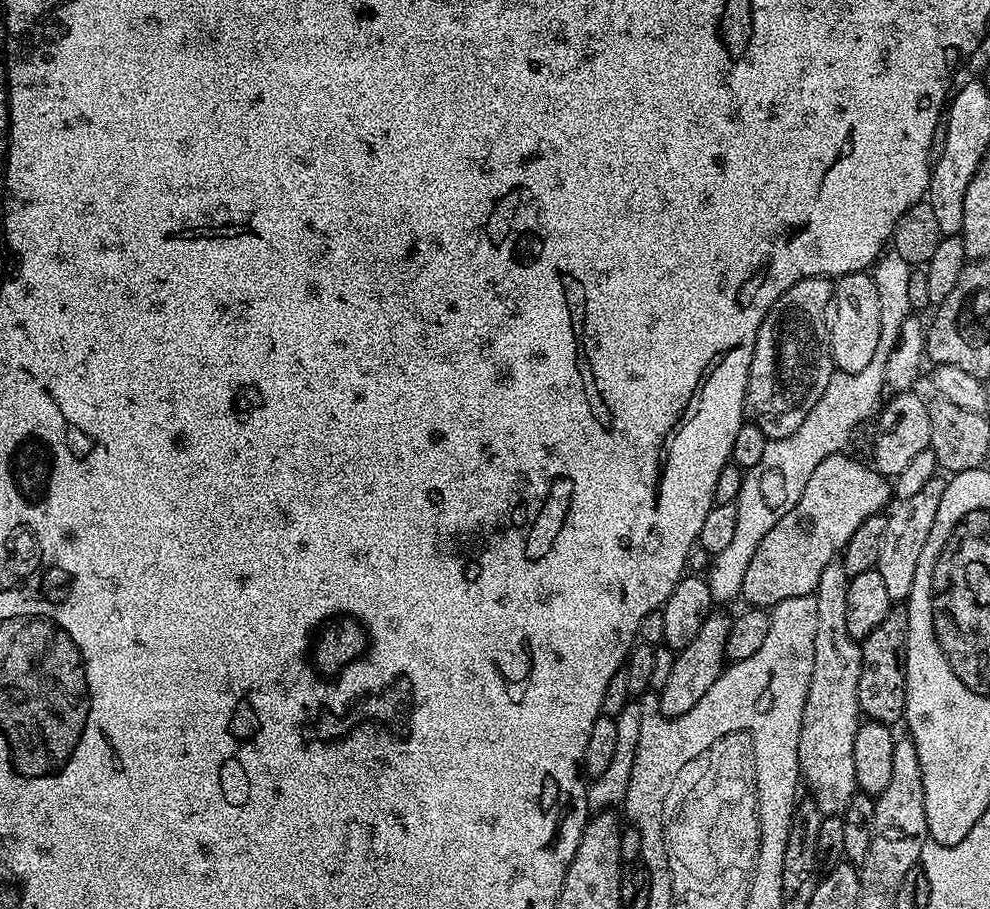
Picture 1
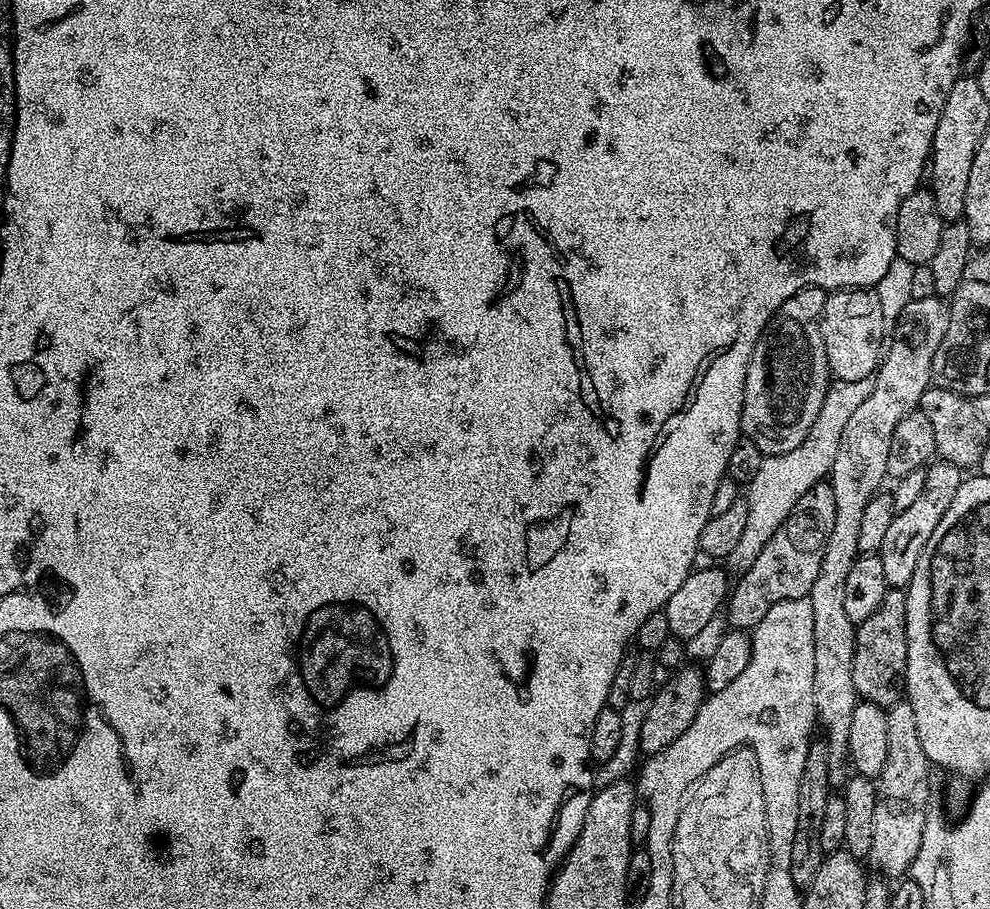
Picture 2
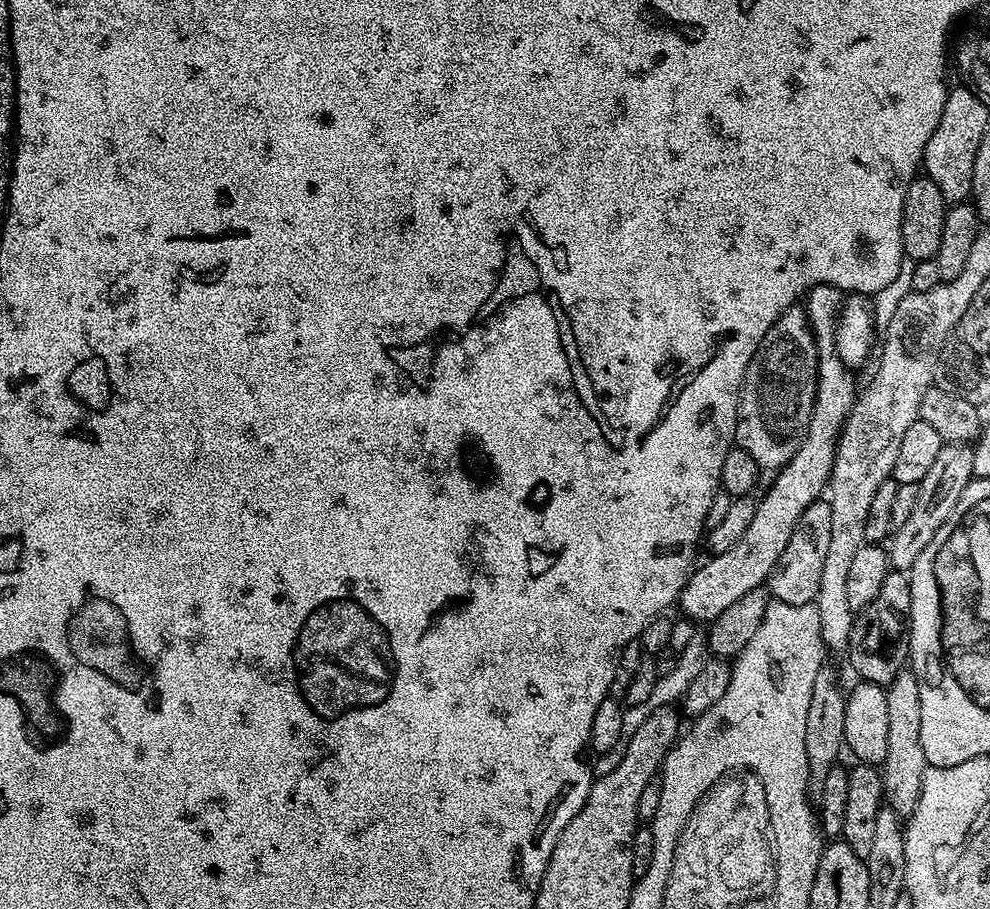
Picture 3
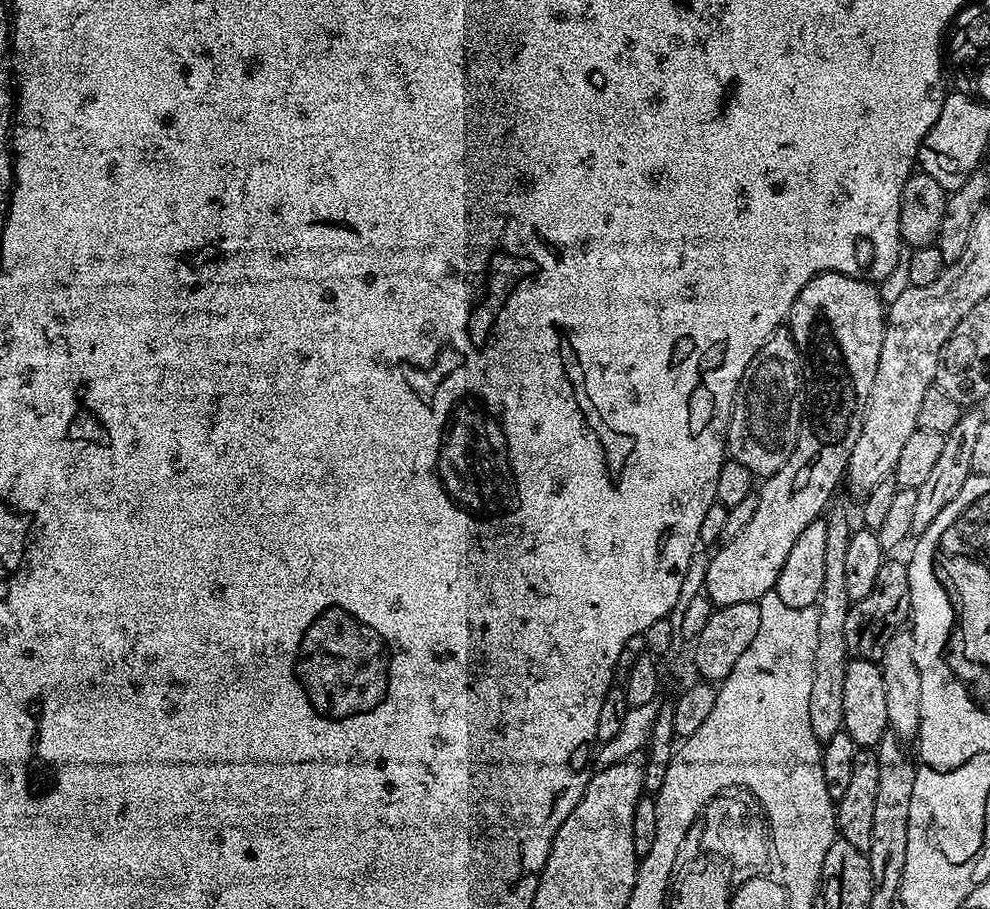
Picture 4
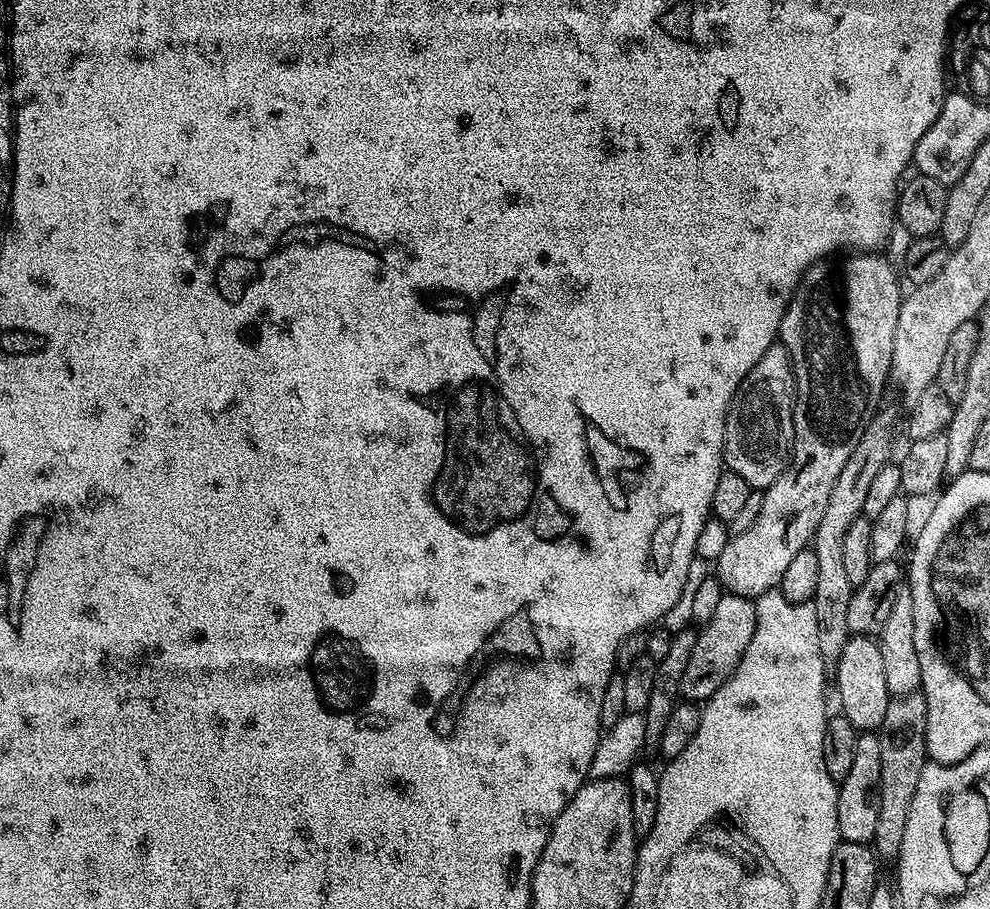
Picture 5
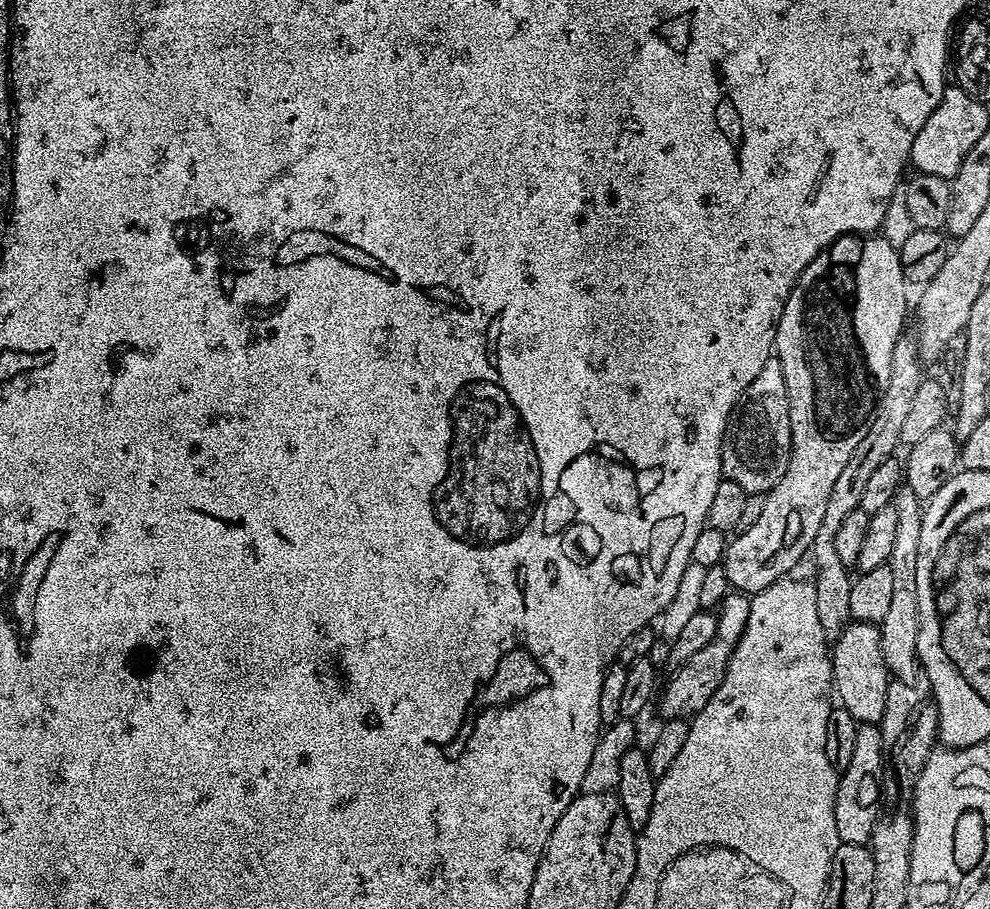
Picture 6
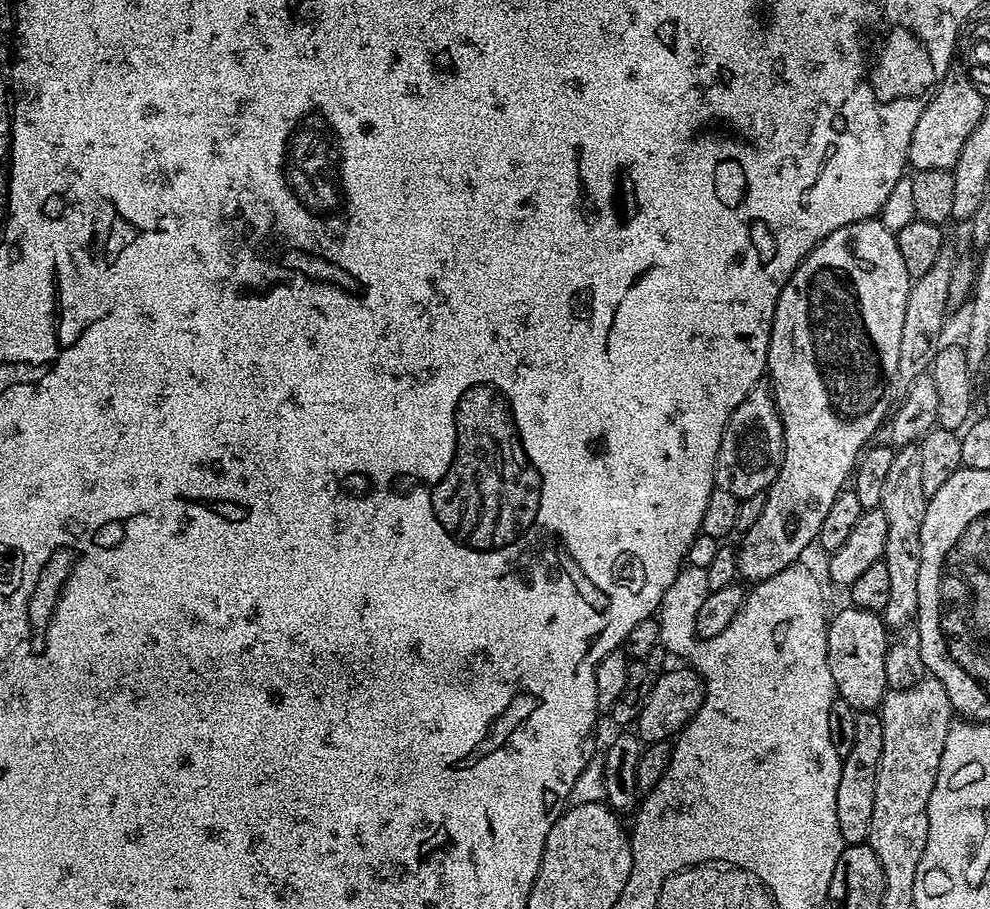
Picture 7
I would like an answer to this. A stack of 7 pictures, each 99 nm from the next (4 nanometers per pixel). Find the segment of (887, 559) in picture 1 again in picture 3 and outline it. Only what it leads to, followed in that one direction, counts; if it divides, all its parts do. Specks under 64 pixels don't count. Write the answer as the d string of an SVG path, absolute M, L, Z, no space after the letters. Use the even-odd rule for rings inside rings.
M946 442L942 446L942 450L938 450L938 459L934 461L934 466L930 466L929 472L926 473L926 478L920 480L918 502L914 502L914 511L910 513L910 518L906 518L906 522L902 522L902 526L895 528L890 539L887 541L888 562L893 569L912 569L918 554L922 554L922 550L926 550L926 546L930 546L930 538L934 538L934 534L938 534L942 522L946 522L946 518L950 518L954 506L958 506L958 498L962 498L962 490L966 490L966 486L972 479L974 479L972 444L950 444Z

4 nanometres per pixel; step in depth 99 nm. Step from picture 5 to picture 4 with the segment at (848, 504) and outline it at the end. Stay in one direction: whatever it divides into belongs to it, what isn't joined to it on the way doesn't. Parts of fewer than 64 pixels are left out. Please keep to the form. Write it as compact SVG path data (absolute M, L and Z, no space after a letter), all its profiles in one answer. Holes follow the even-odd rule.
M835 508L826 516L826 575L822 577L822 594L815 605L818 610L818 646L814 649L814 683L810 685L810 730L814 730L816 739L821 742L844 727L842 689L846 686L846 666L850 659L846 646L846 614L850 607L846 594L846 546L854 525L842 509Z

